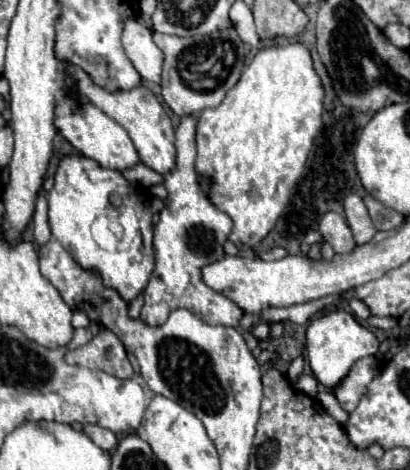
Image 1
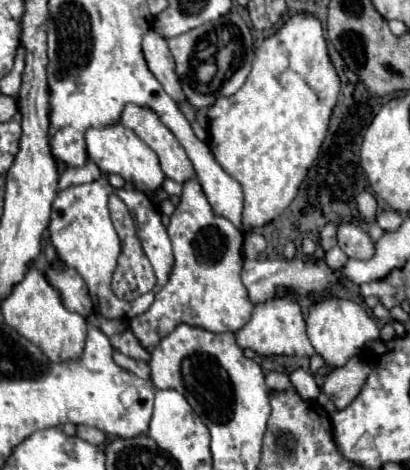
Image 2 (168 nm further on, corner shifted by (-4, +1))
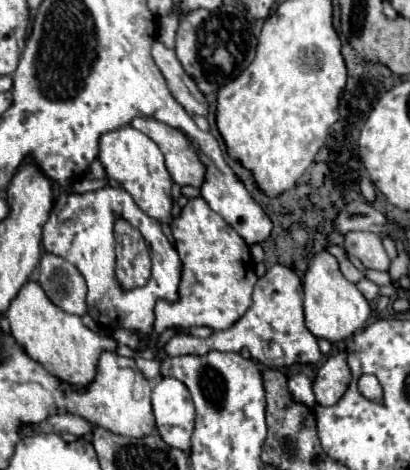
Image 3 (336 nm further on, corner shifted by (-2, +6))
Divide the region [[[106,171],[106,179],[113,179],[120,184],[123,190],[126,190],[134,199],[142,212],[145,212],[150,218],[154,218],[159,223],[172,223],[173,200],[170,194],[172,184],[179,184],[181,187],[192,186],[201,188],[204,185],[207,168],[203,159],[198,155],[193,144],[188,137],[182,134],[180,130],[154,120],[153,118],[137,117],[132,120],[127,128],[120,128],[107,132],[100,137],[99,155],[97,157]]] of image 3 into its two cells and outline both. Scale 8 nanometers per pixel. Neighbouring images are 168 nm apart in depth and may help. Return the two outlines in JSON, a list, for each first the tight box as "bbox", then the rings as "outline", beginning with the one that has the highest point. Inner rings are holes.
[{"bbox":[131,117,207,189],"outline":[[[144,117],[134,118],[131,126],[146,134],[160,148],[173,183],[198,189],[204,185],[207,168],[193,144],[180,130]]]},{"bbox":[97,126,173,223],"outline":[[[132,126],[107,132],[100,137],[97,157],[106,171],[106,179],[113,179],[120,184],[134,199],[142,212],[159,223],[172,223],[173,200],[170,194],[173,180],[165,165],[165,158],[160,148],[146,134]]]}]

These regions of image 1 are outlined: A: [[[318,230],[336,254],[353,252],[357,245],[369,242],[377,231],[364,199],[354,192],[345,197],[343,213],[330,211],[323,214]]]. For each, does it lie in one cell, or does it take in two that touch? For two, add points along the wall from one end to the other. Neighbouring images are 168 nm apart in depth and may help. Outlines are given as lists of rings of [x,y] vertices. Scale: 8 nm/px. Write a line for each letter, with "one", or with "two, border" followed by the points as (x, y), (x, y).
A: two, border (343, 212), (353, 240), (357, 244)

